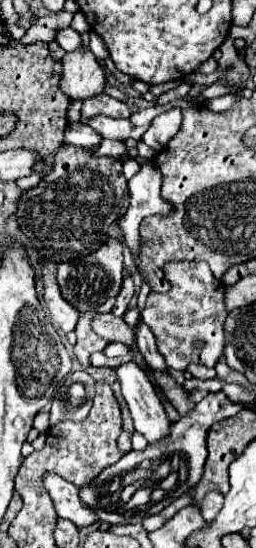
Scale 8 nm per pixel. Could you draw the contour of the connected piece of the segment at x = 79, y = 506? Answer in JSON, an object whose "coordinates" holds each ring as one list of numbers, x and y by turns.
{"coordinates":[[49,471,43,473,43,485,53,499,53,507,59,517,73,521,77,527,87,527,97,521,97,515,93,515,93,511,89,511,89,507,81,503,75,485,71,485,57,473,49,473]]}

